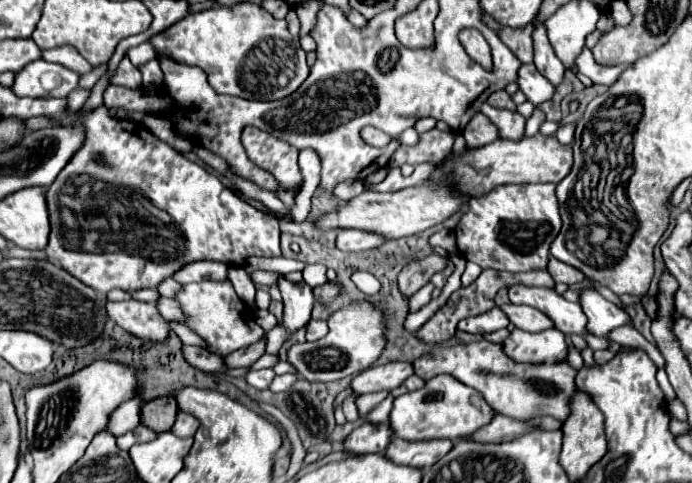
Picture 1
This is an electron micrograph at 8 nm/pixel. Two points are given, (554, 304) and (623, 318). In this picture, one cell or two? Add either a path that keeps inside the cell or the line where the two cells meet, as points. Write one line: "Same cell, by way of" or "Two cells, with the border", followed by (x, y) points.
Two cells, with the border (580, 304), (588, 319), (586, 326), (588, 334)

